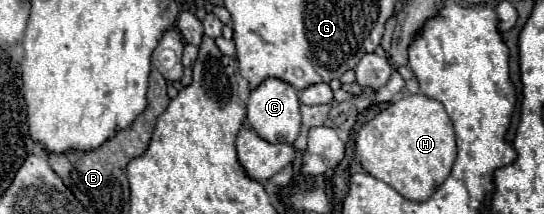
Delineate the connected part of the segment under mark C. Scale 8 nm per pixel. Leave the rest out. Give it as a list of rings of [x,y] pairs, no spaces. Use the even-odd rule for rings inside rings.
[[[265,79],[255,91],[251,91],[247,101],[247,121],[249,127],[267,143],[293,143],[301,127],[299,97],[295,87],[279,79]]]

